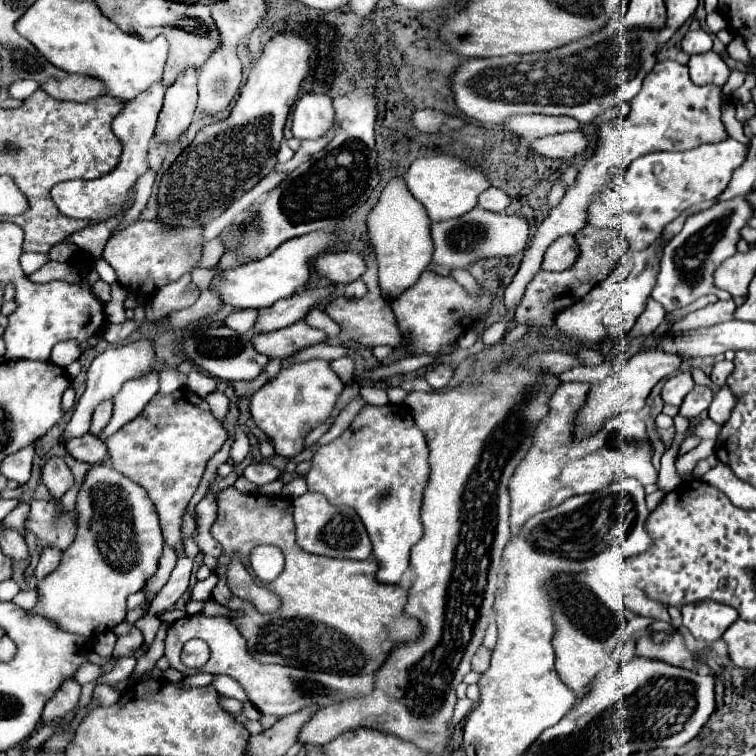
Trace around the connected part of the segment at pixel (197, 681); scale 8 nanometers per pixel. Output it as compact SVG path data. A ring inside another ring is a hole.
M199 673L192 675L192 677L182 679L182 685L184 685L184 687L204 687L204 685L210 685L212 681L214 681L214 675Z

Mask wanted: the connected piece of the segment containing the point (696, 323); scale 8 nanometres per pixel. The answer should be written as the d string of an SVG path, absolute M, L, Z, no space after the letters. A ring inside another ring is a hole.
M734 299L718 301L718 303L714 303L714 305L708 305L708 307L704 307L704 309L698 309L698 311L694 311L694 313L686 315L682 321L674 323L668 333L672 335L672 333L680 333L680 331L684 331L684 329L700 329L700 327L704 327L704 325L724 323L724 321L732 319L734 311L736 311Z

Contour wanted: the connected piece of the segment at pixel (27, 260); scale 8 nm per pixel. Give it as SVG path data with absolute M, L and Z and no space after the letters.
M22 253L22 271L26 275L34 273L38 267L42 267L46 261L50 261L50 257L46 253Z

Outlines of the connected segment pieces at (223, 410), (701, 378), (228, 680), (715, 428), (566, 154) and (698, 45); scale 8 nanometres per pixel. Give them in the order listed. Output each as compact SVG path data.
M216 391L216 393L210 393L210 395L206 397L206 401L208 401L208 405L210 405L214 417L216 417L216 419L222 423L222 427L226 429L224 421L226 421L226 415L228 415L228 403L230 403L230 399L228 399L224 393Z
M694 368L692 369L692 377L696 384L701 384L709 387L714 391L714 395L720 391L720 386L716 385L716 383L712 382L712 380L700 369Z
M218 675L212 685L216 687L218 693L222 693L222 695L226 695L226 697L234 697L234 699L238 699L238 701L248 701L248 697L246 697L244 689L240 687L240 683L236 683L232 677Z
M704 419L704 421L700 421L700 425L698 425L696 429L692 429L692 433L694 433L694 435L698 435L702 441L704 441L704 439L708 439L708 437L716 439L716 435L720 433L720 425L718 425L718 423L714 423L712 419Z
M582 131L576 133L558 133L558 135L548 135L542 139L536 139L532 143L532 149L538 151L540 155L546 157L560 157L560 159L572 159L580 155L588 147L588 139Z
M696 29L696 31L688 31L682 39L682 51L688 55L698 55L698 53L706 53L712 49L712 39L706 31Z

